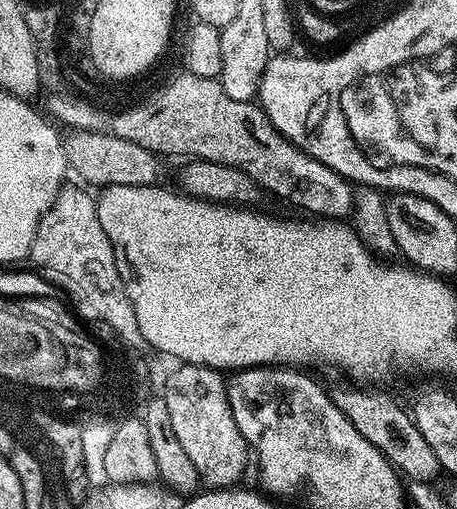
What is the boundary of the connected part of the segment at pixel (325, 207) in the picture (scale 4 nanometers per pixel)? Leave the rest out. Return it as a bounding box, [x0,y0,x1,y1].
[45,73,355,221]

